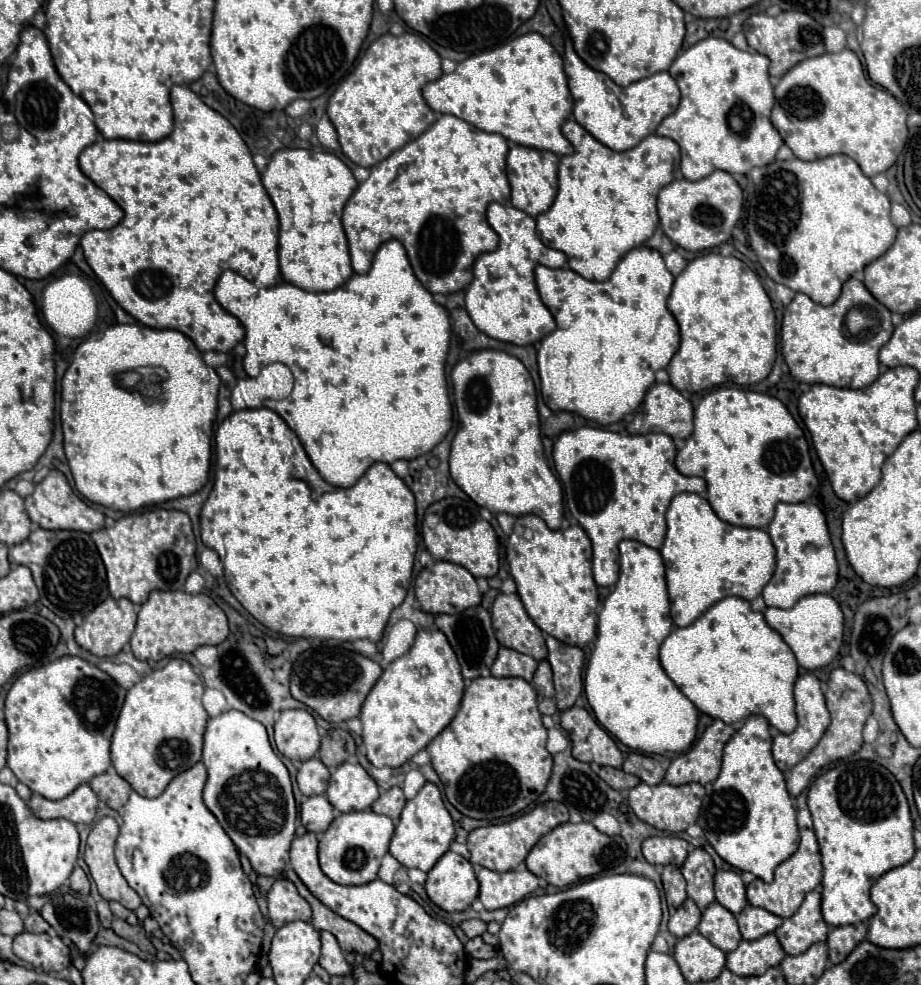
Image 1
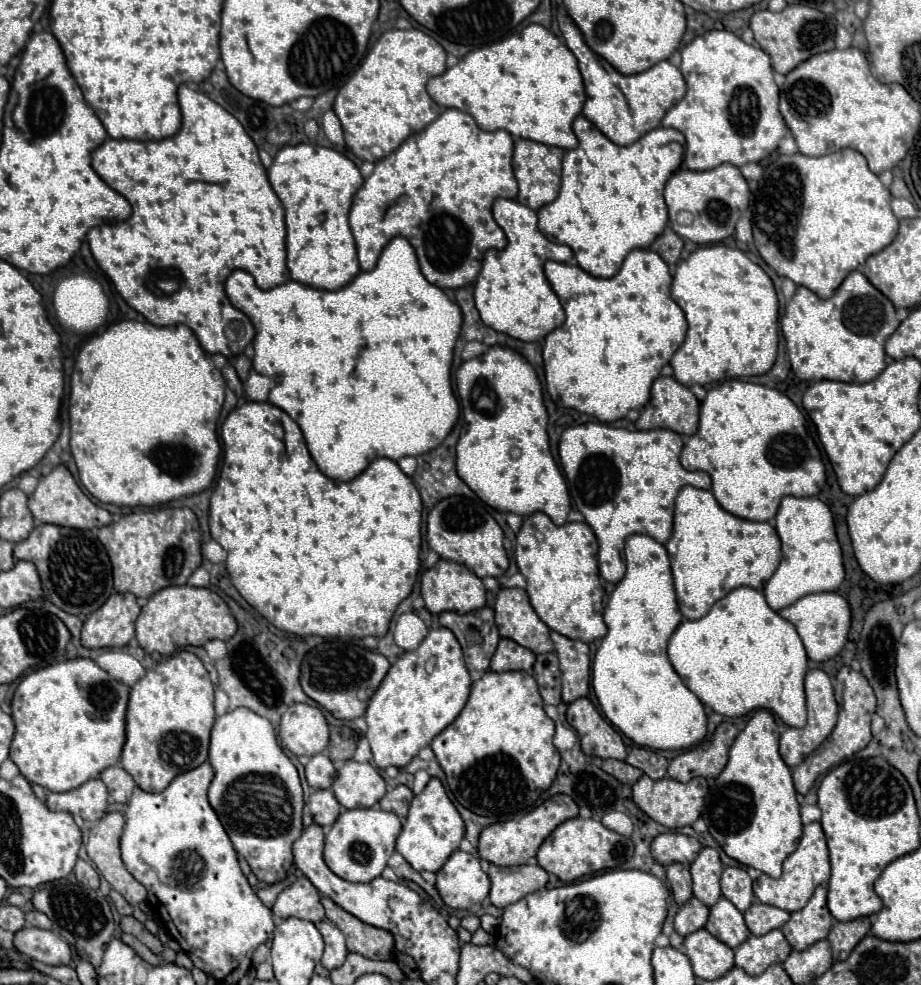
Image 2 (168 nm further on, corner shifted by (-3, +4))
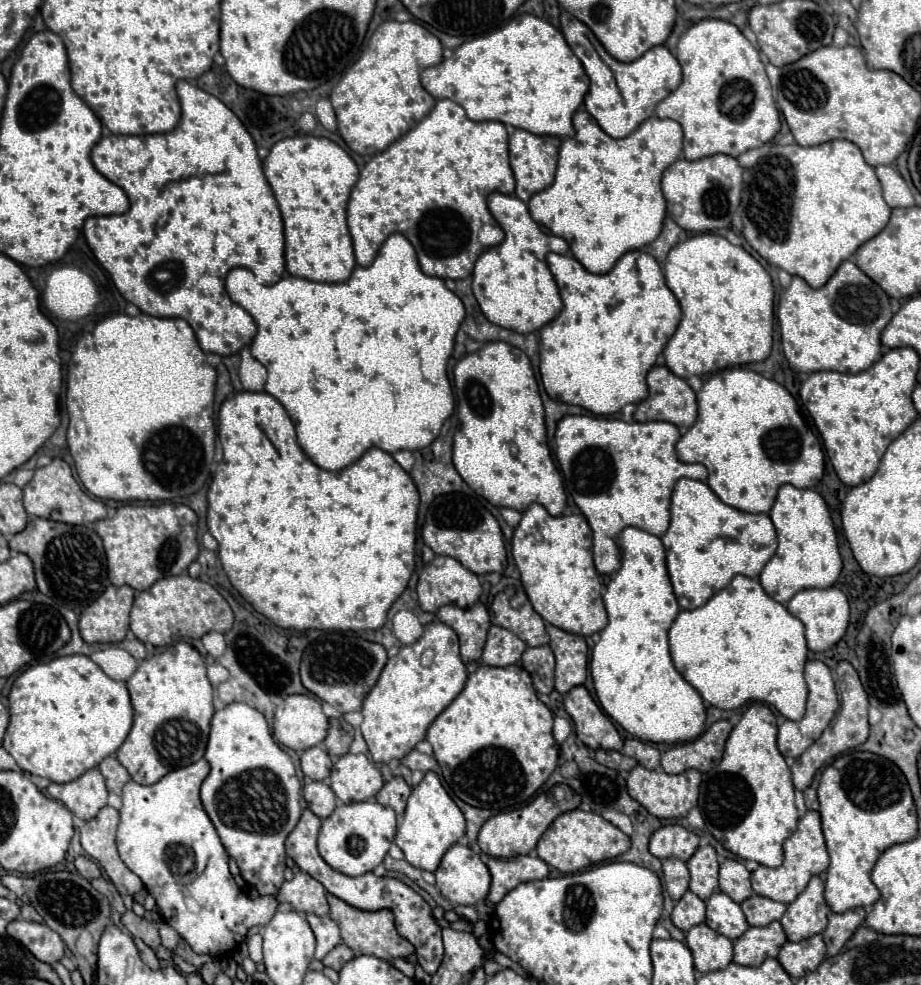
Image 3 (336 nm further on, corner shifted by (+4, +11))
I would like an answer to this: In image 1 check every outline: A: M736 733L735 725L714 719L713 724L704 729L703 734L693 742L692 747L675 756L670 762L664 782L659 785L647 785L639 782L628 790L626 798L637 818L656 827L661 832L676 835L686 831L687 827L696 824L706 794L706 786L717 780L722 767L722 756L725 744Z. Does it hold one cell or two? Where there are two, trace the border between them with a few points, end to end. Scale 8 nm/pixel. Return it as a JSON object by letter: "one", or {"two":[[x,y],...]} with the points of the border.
{"A":{"two":[[663,782],[678,785],[696,781],[705,786]]}}

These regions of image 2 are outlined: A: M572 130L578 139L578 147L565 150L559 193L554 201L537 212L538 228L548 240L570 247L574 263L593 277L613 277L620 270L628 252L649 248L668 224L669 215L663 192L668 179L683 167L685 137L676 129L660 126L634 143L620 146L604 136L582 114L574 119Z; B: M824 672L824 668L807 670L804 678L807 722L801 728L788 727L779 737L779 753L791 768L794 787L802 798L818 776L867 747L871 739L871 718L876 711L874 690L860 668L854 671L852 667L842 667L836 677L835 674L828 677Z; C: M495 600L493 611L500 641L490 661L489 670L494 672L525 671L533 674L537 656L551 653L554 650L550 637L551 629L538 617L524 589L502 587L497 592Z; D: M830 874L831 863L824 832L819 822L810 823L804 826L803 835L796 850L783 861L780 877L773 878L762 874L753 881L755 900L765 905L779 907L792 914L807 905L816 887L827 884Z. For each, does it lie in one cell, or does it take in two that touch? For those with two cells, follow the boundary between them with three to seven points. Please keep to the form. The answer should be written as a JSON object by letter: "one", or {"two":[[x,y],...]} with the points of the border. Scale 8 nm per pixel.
{"A":"one","B":{"two":[[833,677],[832,687],[837,709],[837,719],[833,729],[813,751],[791,768]]},"C":{"two":[[500,638],[510,638],[531,650],[536,656]]},"D":"one"}

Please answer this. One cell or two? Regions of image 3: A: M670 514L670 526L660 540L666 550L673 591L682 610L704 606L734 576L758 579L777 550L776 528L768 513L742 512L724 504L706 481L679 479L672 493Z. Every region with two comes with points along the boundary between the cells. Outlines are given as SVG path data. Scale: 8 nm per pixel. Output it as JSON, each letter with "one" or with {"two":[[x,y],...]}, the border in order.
{"A":"one"}

